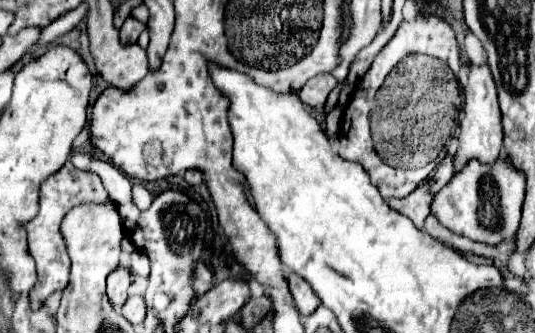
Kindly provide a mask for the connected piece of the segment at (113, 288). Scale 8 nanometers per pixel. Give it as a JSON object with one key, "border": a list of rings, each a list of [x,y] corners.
{"border":[[[119,266],[117,270],[113,270],[109,276],[107,276],[107,296],[111,298],[115,310],[119,310],[125,300],[127,300],[127,288],[129,288],[131,280],[129,280],[129,272]]]}

